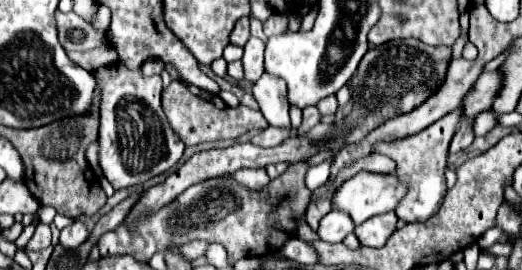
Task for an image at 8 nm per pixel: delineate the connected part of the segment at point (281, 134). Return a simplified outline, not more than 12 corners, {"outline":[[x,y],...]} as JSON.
{"outline":[[265,128],[251,142],[263,148],[281,144],[297,134],[297,128]]}

